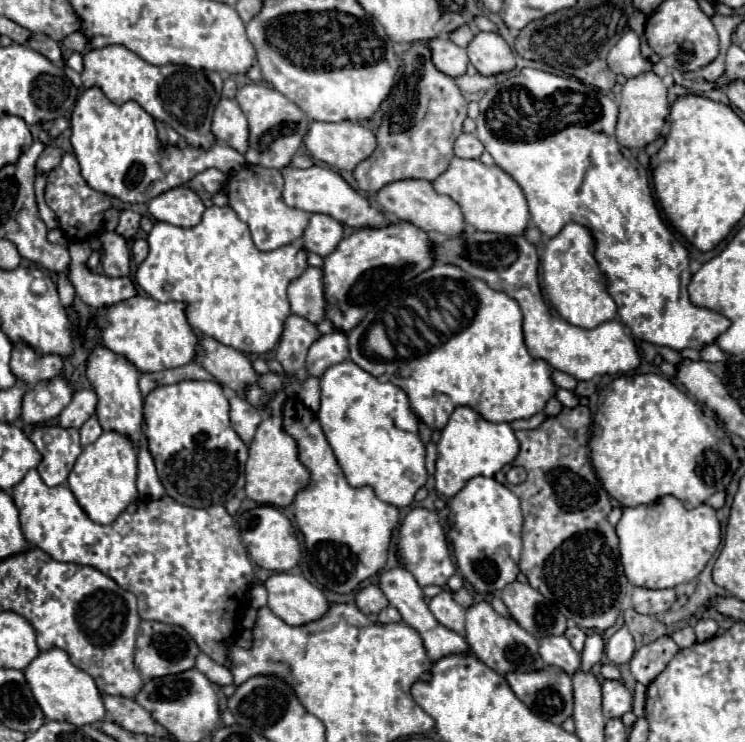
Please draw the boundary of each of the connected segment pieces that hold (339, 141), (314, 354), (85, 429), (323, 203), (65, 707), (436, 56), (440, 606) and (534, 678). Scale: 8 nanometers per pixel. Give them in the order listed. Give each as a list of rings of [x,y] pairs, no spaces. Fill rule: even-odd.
[[[311,122],[307,138],[305,138],[305,146],[315,160],[321,160],[329,166],[351,172],[355,170],[359,162],[367,160],[375,152],[377,138],[369,128],[357,122],[337,122],[337,124],[335,122]]]
[[[343,332],[321,336],[307,354],[307,366],[311,376],[321,376],[333,364],[339,364],[349,358],[349,344]]]
[[[91,416],[91,418],[79,428],[79,434],[81,434],[81,446],[87,446],[87,444],[95,442],[95,440],[101,436],[101,432],[103,432],[103,428],[101,428],[97,416]]]
[[[293,166],[283,168],[283,178],[285,178],[285,188],[283,188],[283,200],[291,208],[299,208],[303,212],[323,212],[339,220],[341,224],[353,226],[353,228],[365,228],[365,226],[385,226],[387,218],[385,214],[367,202],[359,192],[355,192],[341,176],[339,172],[327,168],[327,166],[311,166],[307,170],[299,170]]]
[[[55,648],[55,650],[41,652],[31,662],[31,666],[27,666],[25,678],[33,690],[33,698],[41,706],[47,720],[85,726],[85,724],[101,722],[107,714],[107,710],[103,708],[103,694],[95,686],[95,680],[85,670],[77,668],[63,650]]]
[[[435,38],[427,42],[427,48],[431,50],[431,60],[439,72],[451,78],[465,74],[469,64],[465,48],[455,46],[449,38]]]
[[[443,590],[441,594],[433,596],[429,602],[429,610],[433,612],[433,616],[449,630],[463,634],[465,630],[465,608],[461,608],[455,600],[453,600],[453,592]]]
[[[547,666],[537,672],[509,672],[505,680],[509,682],[515,696],[537,716],[547,718],[555,724],[563,724],[569,716],[573,716],[573,686],[565,670],[559,670],[557,666]]]

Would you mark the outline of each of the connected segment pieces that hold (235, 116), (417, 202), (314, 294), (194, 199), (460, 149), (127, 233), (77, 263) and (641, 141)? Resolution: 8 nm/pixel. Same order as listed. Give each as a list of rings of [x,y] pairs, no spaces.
[[[221,98],[217,102],[213,120],[211,120],[211,132],[215,134],[217,140],[221,140],[221,142],[229,144],[231,148],[239,150],[241,154],[245,154],[249,130],[247,130],[247,118],[241,112],[237,100]]]
[[[403,180],[403,182],[391,182],[383,190],[377,192],[377,204],[391,214],[397,220],[407,220],[421,230],[427,230],[429,234],[443,234],[447,238],[459,236],[465,232],[465,218],[459,208],[459,204],[445,196],[445,194],[435,194],[433,186],[423,180]]]
[[[307,268],[295,282],[291,282],[287,294],[293,314],[303,316],[313,324],[327,318],[325,276],[321,268]]]
[[[187,186],[167,190],[167,194],[159,194],[159,198],[153,198],[149,202],[149,214],[155,220],[167,222],[179,228],[195,226],[201,220],[203,210],[205,210],[203,202]]]
[[[461,134],[455,140],[455,156],[459,158],[479,158],[483,154],[483,144],[475,134]]]
[[[125,210],[125,212],[121,212],[121,216],[119,216],[119,224],[117,224],[115,232],[117,232],[119,236],[123,236],[125,240],[131,240],[131,238],[135,238],[135,234],[137,234],[137,230],[139,230],[139,220],[141,220],[139,214],[135,214],[135,212],[131,212],[131,210]]]
[[[87,242],[71,244],[69,278],[75,286],[75,292],[85,304],[107,308],[107,306],[115,306],[123,300],[137,296],[137,288],[129,276],[109,278],[105,274],[89,272],[85,266],[89,254],[91,254],[91,248]]]
[[[643,72],[637,78],[629,78],[623,84],[621,104],[619,104],[619,120],[617,120],[617,140],[625,148],[645,148],[653,142],[665,120],[669,116],[669,100],[667,100],[667,86],[655,72]]]

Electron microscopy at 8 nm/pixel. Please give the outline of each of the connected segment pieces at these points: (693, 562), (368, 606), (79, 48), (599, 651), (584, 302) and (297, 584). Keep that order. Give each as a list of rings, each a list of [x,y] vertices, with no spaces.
[[[663,496],[653,504],[647,506],[635,506],[625,508],[623,518],[617,524],[617,536],[619,536],[619,552],[623,570],[631,584],[643,586],[643,588],[675,588],[679,584],[695,580],[711,556],[717,552],[721,544],[721,524],[717,518],[717,512],[709,504],[701,504],[693,510],[685,510],[685,506],[675,496]]]
[[[371,584],[367,588],[361,588],[357,592],[357,606],[363,614],[371,614],[371,612],[381,612],[383,608],[389,606],[389,600],[385,598],[385,594],[381,592],[381,588],[377,584]]]
[[[73,32],[61,44],[73,52],[85,52],[89,46],[89,38],[85,36],[85,32]]]
[[[591,634],[591,636],[587,636],[587,640],[585,640],[585,648],[583,648],[583,652],[581,652],[581,656],[583,656],[583,670],[589,670],[593,664],[595,664],[595,660],[601,660],[601,656],[603,656],[603,640],[601,640],[601,636],[599,634]]]
[[[571,222],[555,238],[551,238],[540,257],[539,269],[550,306],[569,324],[589,330],[615,318],[617,306],[607,292],[605,278],[595,260],[595,240],[587,226]]]
[[[289,572],[275,574],[265,582],[265,588],[269,594],[267,606],[279,618],[283,618],[283,622],[287,622],[289,626],[303,626],[303,624],[321,620],[329,612],[329,606],[331,606],[329,600],[325,598],[325,594],[319,588],[315,588],[307,578],[303,578],[299,574],[289,574]]]

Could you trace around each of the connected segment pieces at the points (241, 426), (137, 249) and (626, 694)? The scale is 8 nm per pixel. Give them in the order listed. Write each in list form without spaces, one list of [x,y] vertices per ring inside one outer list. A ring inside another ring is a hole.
[[[229,394],[229,404],[231,404],[231,426],[235,428],[239,438],[249,446],[253,442],[255,430],[263,422],[263,414],[259,408],[251,406],[237,394]]]
[[[137,238],[135,244],[133,244],[133,260],[135,260],[137,264],[141,264],[141,262],[147,258],[147,254],[149,254],[149,244],[147,244],[145,240]]]
[[[615,680],[603,682],[603,714],[605,718],[621,718],[625,712],[631,712],[633,696],[631,692]]]

